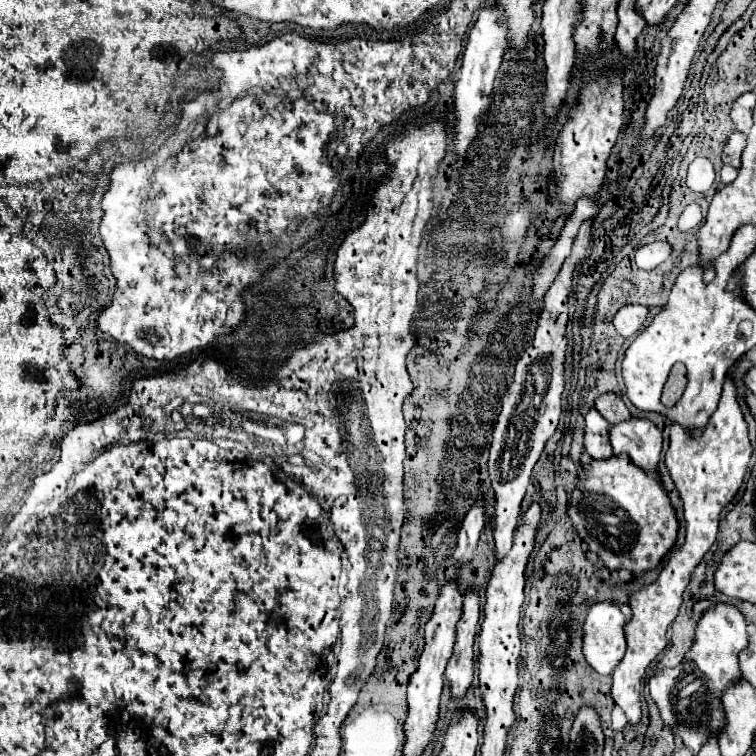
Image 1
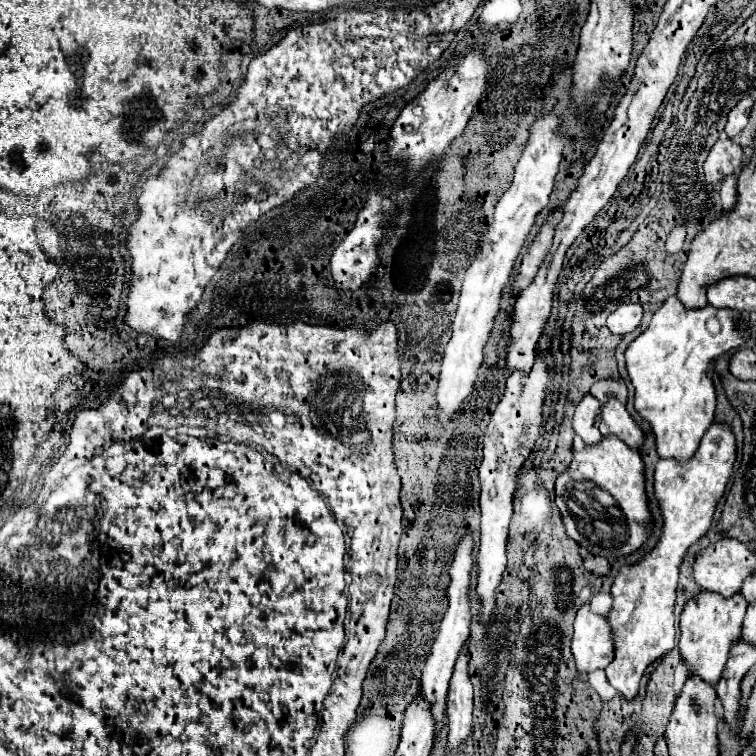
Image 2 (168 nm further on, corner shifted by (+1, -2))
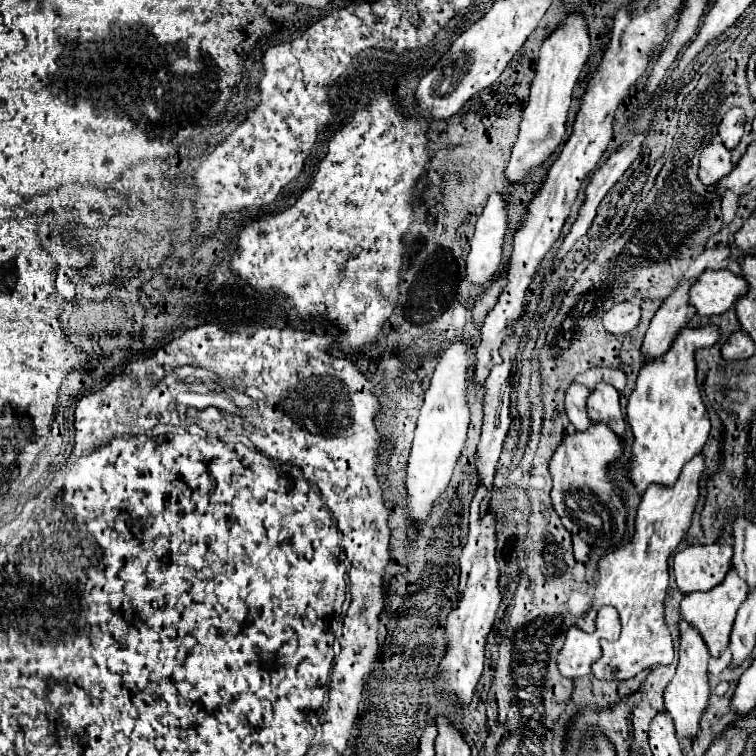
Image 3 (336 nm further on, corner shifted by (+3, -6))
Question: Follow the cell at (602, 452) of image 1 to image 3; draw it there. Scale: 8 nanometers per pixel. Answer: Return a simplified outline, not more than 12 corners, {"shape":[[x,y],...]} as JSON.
{"shape":[[572,384],[566,392],[566,414],[576,430],[588,430],[586,400],[590,390]]}

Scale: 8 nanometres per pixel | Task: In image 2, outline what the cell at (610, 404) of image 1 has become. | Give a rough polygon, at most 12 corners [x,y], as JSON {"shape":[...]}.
{"shape":[[600,380],[590,394],[604,404],[610,396],[626,402],[628,388],[622,380]]}

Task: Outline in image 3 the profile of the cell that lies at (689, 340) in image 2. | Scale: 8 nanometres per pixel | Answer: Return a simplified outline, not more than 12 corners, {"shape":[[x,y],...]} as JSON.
{"shape":[[686,326],[644,358],[626,416],[640,494],[672,486],[706,444],[694,354],[718,326]]}

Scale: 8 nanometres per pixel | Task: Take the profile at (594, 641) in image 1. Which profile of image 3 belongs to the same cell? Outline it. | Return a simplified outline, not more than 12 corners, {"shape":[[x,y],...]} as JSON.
{"shape":[[570,626],[558,654],[568,678],[592,672],[602,656],[594,634]]}

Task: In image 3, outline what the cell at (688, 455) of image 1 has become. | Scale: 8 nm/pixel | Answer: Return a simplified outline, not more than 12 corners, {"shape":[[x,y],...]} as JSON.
{"shape":[[696,454],[674,486],[650,484],[630,544],[600,560],[602,606],[622,634],[592,674],[630,680],[674,658],[668,560],[692,526]]}

